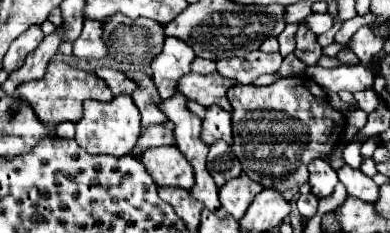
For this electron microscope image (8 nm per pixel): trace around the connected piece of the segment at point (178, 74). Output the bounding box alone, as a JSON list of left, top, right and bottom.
[151,37,193,99]

